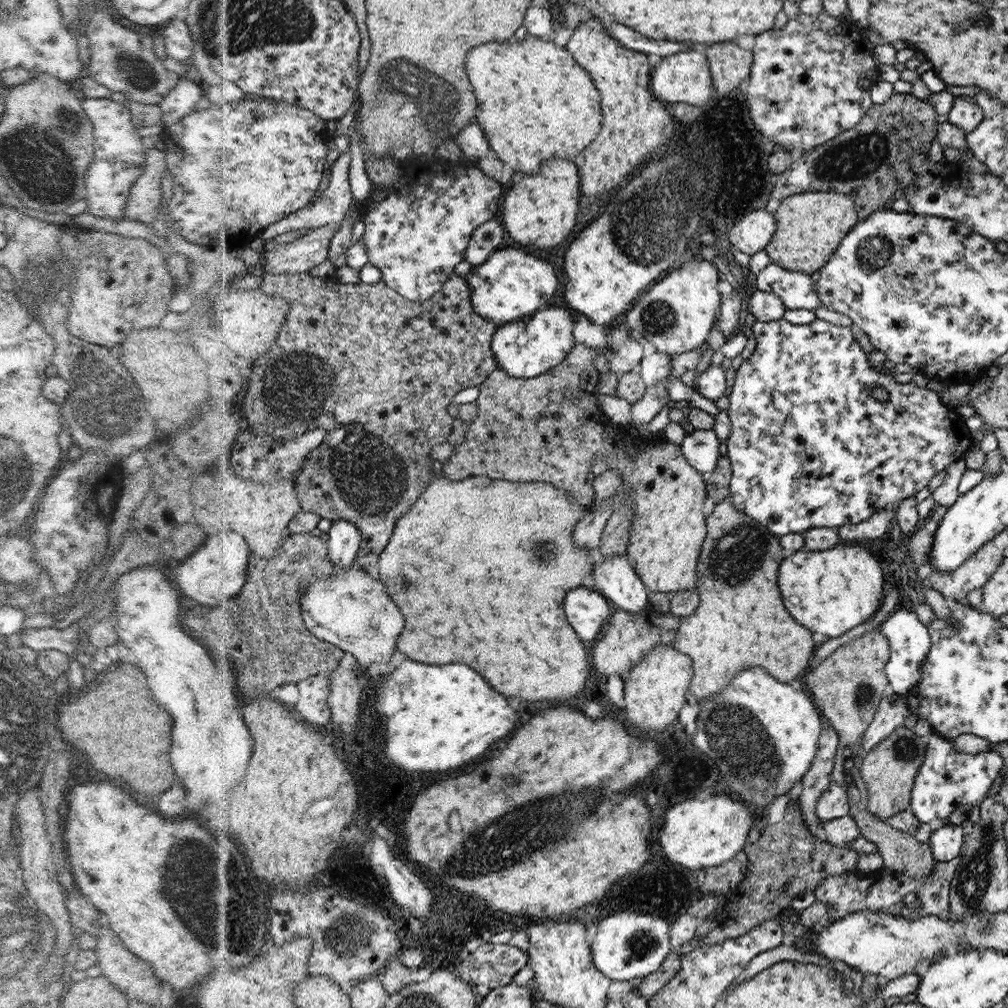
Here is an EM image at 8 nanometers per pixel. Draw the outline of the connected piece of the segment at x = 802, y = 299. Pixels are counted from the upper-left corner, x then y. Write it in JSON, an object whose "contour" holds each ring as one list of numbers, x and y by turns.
{"contour":[[771,262,756,278,757,290,775,294,786,309,813,310,821,306,813,274,788,271]]}

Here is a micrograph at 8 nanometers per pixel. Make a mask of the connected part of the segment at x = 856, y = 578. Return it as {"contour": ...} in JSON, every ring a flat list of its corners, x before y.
{"contour":[[838,544,826,550,800,550,782,562,782,594,786,594,786,606,798,622,806,622,810,630,826,634,826,636,842,636,847,631,866,622,880,606,882,600,882,586,884,586,884,572,864,545]]}

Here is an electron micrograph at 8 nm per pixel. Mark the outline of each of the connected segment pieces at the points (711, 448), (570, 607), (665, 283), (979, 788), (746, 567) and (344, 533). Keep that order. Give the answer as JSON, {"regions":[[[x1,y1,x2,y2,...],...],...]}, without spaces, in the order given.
{"regions":[[[693,430,687,433,679,444,685,459,698,472,711,473,717,465,720,454,720,439,712,430]],[[580,586,570,590,570,598,566,598,566,618,574,622,574,630,582,634,582,639,590,642,603,632,602,626,610,618,610,606,598,590]],[[712,260,688,262,678,270,670,271,666,278,646,289,626,314,624,324,640,333,656,346,658,353,679,355,700,347,706,342,720,306,718,270]],[[932,732,927,744,926,759,918,773,913,786,913,805,911,811,922,822,930,822,934,818,947,818,959,806,978,802,988,796,995,784,995,779,1001,776,1004,759,992,750,978,754,960,754,954,750,950,739]],[[731,499,722,500,713,507,708,525,709,536,705,538,698,560,698,582,694,588,699,596,699,605,694,614,680,618,680,626,672,643,682,654,693,658,694,679,690,692,700,706,705,700,714,698,730,686,737,674,747,666,762,666,774,676,774,679,791,683,794,678,798,678,800,672,806,670,808,660,814,652,812,632,800,626,786,612,778,592,776,572,785,556,780,537,770,533,757,520,738,510]],[[349,520,333,521,329,533,329,556,335,568,356,567,363,543,363,532,357,524]]]}

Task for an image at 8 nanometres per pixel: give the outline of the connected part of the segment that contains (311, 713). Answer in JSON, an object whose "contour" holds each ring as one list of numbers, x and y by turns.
{"contour":[[314,676,298,684,299,700,294,706,303,720,314,726,323,726,333,720,329,701,332,694,331,676]]}

